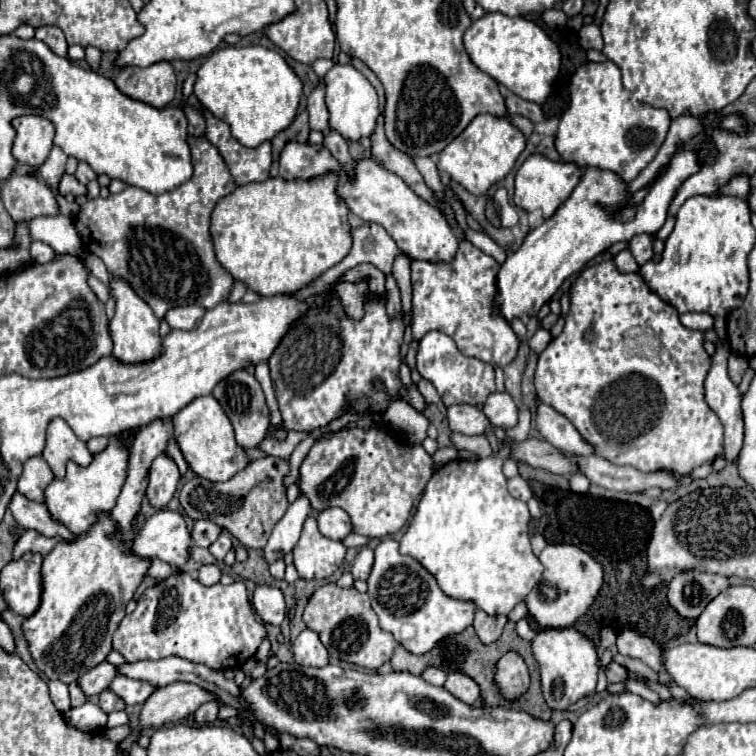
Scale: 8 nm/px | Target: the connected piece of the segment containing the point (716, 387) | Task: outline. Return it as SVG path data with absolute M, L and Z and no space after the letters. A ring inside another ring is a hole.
M717 345L711 371L705 379L705 401L717 413L717 417L725 427L723 457L727 459L727 463L733 463L741 453L745 429L743 429L741 393L727 375L727 355L729 351Z

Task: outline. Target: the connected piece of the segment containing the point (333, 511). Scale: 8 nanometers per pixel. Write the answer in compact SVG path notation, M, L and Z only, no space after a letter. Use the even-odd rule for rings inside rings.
M329 507L317 515L319 531L329 539L343 541L349 533L353 533L353 525L349 523L349 515L341 511L341 507Z

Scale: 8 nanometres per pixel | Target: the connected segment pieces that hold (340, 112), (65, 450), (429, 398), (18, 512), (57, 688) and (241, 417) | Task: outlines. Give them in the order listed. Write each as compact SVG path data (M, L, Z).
M333 65L329 73L323 77L327 85L325 103L329 107L329 127L341 133L347 141L359 141L373 133L379 117L379 99L375 87L367 81L363 73L359 73L353 65Z
M53 419L47 427L47 447L43 451L43 459L49 463L53 475L63 479L67 461L89 465L93 455L89 453L87 443L77 439L73 429L63 419Z
M422 378L417 384L417 388L427 404L438 404L441 402L441 398L436 389L429 383L429 381Z
M15 493L9 503L9 509L11 509L15 521L25 529L35 529L45 537L61 537L63 541L77 539L77 535L69 535L69 531L65 531L65 527L57 527L57 523L53 523L53 519L49 519L49 511L45 511L43 503L29 501L23 495Z
M49 681L49 689L51 689L51 699L55 703L55 707L65 713L67 709L71 709L71 701L69 701L69 687L61 681Z
M235 371L227 379L217 383L217 387L213 389L213 397L221 403L223 411L231 419L235 437L237 437L237 445L243 449L259 447L261 441L265 439L265 435L269 433L269 407L267 407L259 381L253 375L249 375L247 371Z

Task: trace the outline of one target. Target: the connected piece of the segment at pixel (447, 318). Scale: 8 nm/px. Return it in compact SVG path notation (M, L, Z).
M461 239L457 255L449 263L411 263L413 283L413 339L419 341L427 331L447 333L463 355L477 357L485 363L505 367L519 351L519 339L503 317L493 317L495 275L501 265L467 239Z

